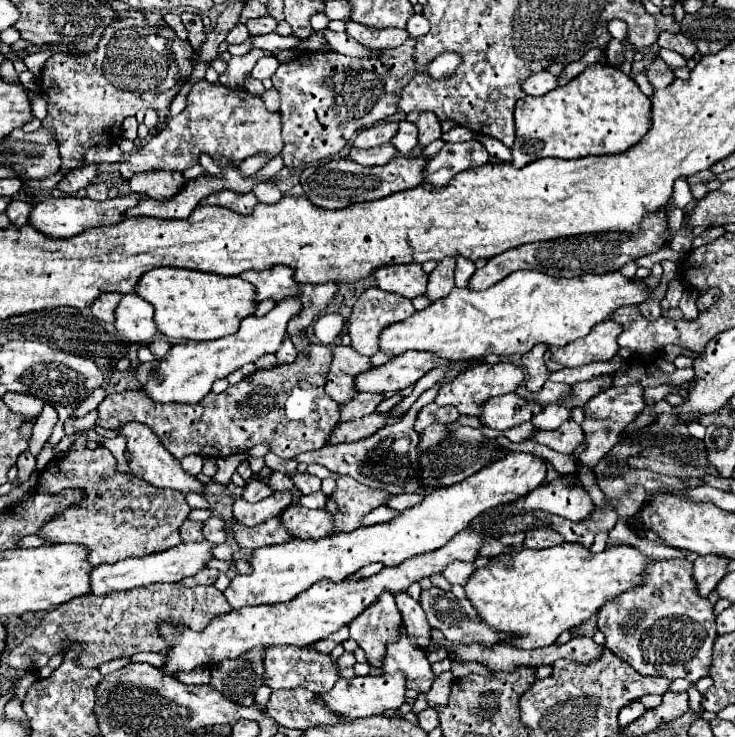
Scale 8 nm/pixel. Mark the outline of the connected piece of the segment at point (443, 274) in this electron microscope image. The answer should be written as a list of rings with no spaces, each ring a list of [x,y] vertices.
[[[446,257],[430,273],[428,291],[426,291],[426,297],[430,301],[442,299],[442,297],[446,297],[454,289],[454,267],[456,267],[456,259],[454,257]]]

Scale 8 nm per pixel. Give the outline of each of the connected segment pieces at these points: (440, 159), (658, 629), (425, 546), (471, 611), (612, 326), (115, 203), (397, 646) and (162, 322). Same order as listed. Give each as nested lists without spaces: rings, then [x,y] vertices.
[[[474,139],[464,143],[446,143],[438,155],[428,159],[424,181],[434,187],[444,187],[456,173],[488,163],[488,157],[490,155],[484,145]]]
[[[674,559],[674,561],[656,561],[646,569],[644,583],[638,589],[628,589],[614,601],[602,607],[598,613],[598,629],[606,637],[606,649],[616,657],[626,661],[632,669],[646,677],[666,677],[666,679],[688,679],[696,683],[702,677],[708,677],[712,665],[712,647],[718,637],[716,633],[716,615],[714,605],[698,595],[696,581],[692,579],[692,561]]]
[[[508,451],[506,457],[470,475],[462,483],[434,489],[420,505],[406,509],[390,523],[360,527],[352,533],[308,541],[292,537],[282,545],[254,549],[250,561],[252,573],[236,575],[224,595],[232,609],[240,609],[246,605],[272,605],[290,601],[298,593],[310,589],[310,585],[314,585],[316,581],[344,581],[360,567],[370,563],[400,565],[410,557],[444,547],[456,533],[466,529],[466,525],[484,511],[526,497],[530,491],[546,483],[546,473],[548,467],[542,457],[536,457],[532,453]]]
[[[432,587],[430,591],[422,591],[422,609],[426,611],[428,623],[434,629],[440,629],[444,633],[444,637],[448,641],[452,641],[454,645],[472,645],[472,643],[480,643],[484,647],[494,647],[502,641],[508,639],[508,633],[500,633],[492,627],[488,627],[480,617],[478,611],[472,607],[472,603],[468,599],[460,601],[456,599],[452,593],[444,593],[438,587]]]
[[[604,321],[602,325],[594,325],[594,329],[570,345],[558,347],[552,351],[552,361],[562,363],[564,367],[582,367],[594,361],[610,361],[618,353],[618,335],[622,333],[622,325],[616,321]]]
[[[130,193],[130,195],[120,195],[116,199],[106,199],[102,203],[92,201],[92,199],[78,199],[78,197],[60,197],[60,199],[46,199],[38,205],[34,205],[32,209],[32,217],[30,223],[34,227],[38,227],[44,235],[48,237],[74,237],[86,229],[92,227],[108,227],[108,225],[118,225],[120,221],[124,221],[124,213],[138,205],[140,199],[144,199],[144,193]]]
[[[404,627],[400,641],[388,645],[388,653],[384,657],[384,671],[406,673],[408,689],[414,689],[418,693],[428,693],[436,679],[426,655],[420,649],[414,649],[414,645],[410,645]]]
[[[152,269],[138,283],[136,295],[154,305],[158,331],[174,341],[212,341],[234,335],[240,321],[256,313],[256,291],[240,277],[218,277],[188,269]]]

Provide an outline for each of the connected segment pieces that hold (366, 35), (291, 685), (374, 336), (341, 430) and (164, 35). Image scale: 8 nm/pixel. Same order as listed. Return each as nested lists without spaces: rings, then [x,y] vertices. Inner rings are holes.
[[[356,21],[346,23],[346,33],[368,49],[394,49],[408,39],[404,29],[366,29]]]
[[[276,645],[276,647],[268,647],[264,651],[264,683],[272,689],[296,689],[296,687],[304,687],[312,693],[328,693],[334,683],[340,679],[338,677],[338,669],[344,667],[354,667],[356,659],[352,653],[344,653],[338,663],[334,665],[330,655],[322,655],[322,653],[314,653],[314,649],[310,647],[292,647],[292,645]]]
[[[368,289],[362,293],[362,297],[356,301],[354,309],[352,309],[352,315],[348,319],[348,335],[352,337],[352,347],[360,353],[360,355],[368,355],[372,357],[374,353],[380,351],[380,333],[382,329],[386,329],[388,325],[392,323],[398,323],[398,321],[404,321],[408,319],[412,313],[414,313],[414,305],[406,299],[406,297],[398,297],[394,293],[386,293],[382,289]]]
[[[390,411],[388,413],[372,413],[372,415],[366,415],[366,417],[360,417],[360,419],[354,419],[354,421],[346,421],[346,423],[340,423],[336,425],[336,429],[332,431],[328,443],[348,443],[348,441],[360,441],[364,437],[370,437],[374,435],[378,429],[386,427],[386,425],[392,425],[396,423],[400,417],[392,417]]]
[[[122,11],[116,19],[104,29],[94,51],[86,55],[52,55],[40,75],[40,83],[44,93],[48,95],[48,115],[42,123],[46,129],[56,131],[56,139],[60,145],[62,157],[62,173],[68,173],[74,167],[82,167],[82,155],[94,145],[112,145],[122,135],[122,121],[138,111],[154,109],[158,111],[158,125],[161,131],[166,125],[168,111],[172,99],[178,95],[182,87],[182,73],[188,71],[190,65],[190,43],[178,39],[178,35],[166,25],[154,25],[148,21],[148,15],[142,11]]]

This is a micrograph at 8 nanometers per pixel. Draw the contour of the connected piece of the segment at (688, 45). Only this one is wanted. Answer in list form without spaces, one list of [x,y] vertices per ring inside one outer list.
[[[664,31],[664,33],[658,35],[658,45],[664,47],[664,49],[680,53],[684,59],[690,59],[696,53],[696,45],[690,39],[686,39],[682,33],[668,33],[668,31]]]

